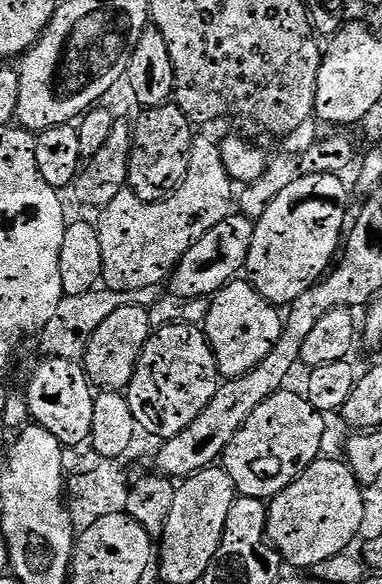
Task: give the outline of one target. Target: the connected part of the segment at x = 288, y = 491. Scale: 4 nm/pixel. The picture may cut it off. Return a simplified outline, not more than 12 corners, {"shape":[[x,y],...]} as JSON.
{"shape":[[343,459],[316,460],[267,505],[267,540],[314,566],[366,507]]}

